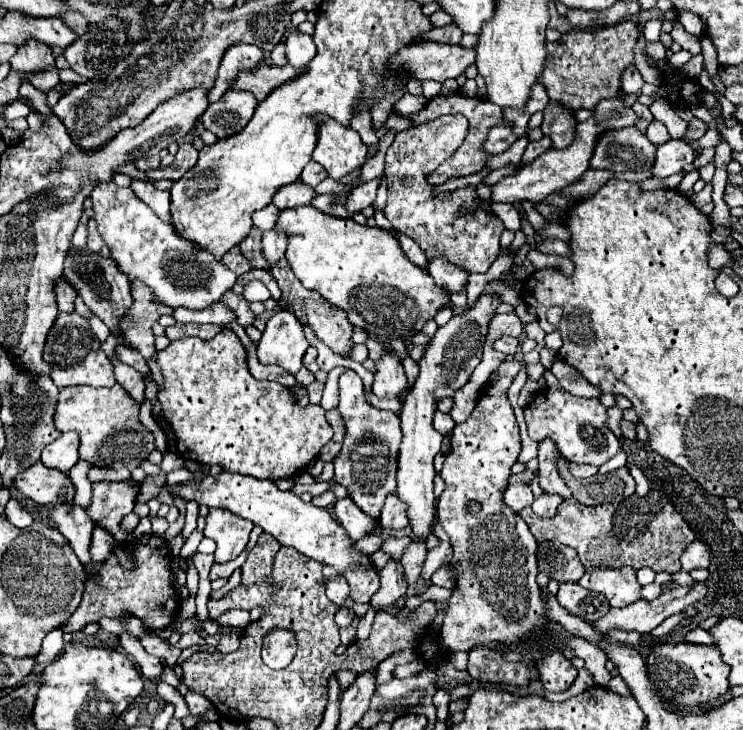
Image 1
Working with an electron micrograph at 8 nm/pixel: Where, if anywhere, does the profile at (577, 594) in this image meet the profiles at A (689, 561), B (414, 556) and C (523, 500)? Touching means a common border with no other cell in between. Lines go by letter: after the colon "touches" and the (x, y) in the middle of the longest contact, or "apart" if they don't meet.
A: apart
B: apart
C: apart

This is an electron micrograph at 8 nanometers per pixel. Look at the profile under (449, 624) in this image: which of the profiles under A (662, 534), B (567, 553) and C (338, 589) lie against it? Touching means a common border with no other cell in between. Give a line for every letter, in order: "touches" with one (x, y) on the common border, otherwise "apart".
A: touches (528, 526)
B: touches (536, 557)
C: apart

